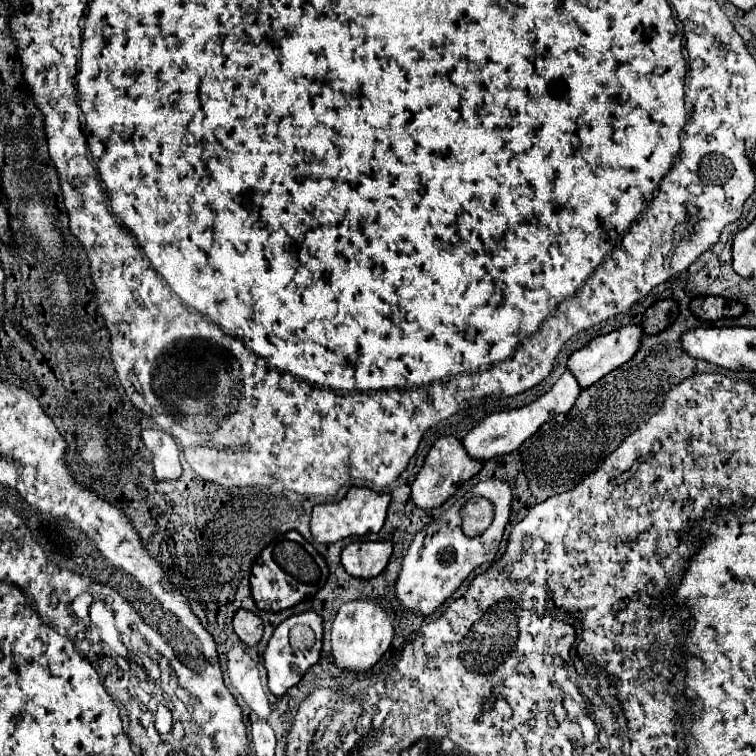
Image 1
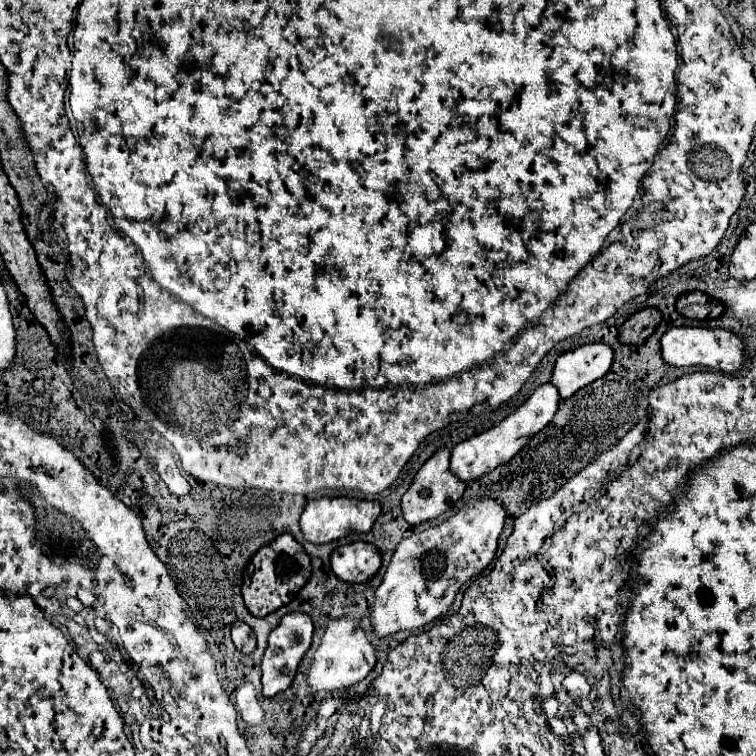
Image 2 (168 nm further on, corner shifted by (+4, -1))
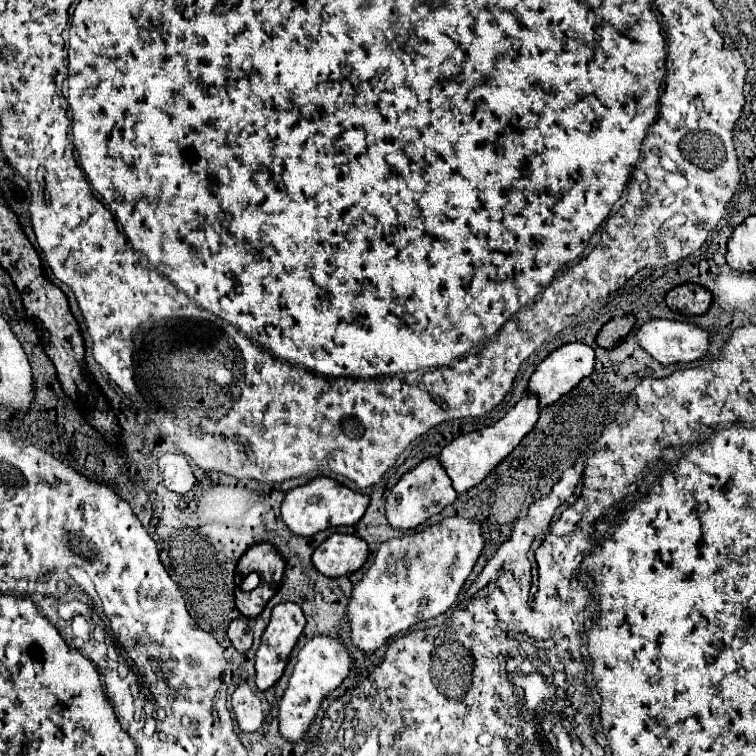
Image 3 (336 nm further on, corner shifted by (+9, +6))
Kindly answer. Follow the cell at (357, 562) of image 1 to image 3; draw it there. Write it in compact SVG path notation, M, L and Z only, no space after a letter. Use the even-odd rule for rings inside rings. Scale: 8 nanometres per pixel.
M331 534L313 552L315 568L331 578L357 572L369 558L367 542L351 534Z

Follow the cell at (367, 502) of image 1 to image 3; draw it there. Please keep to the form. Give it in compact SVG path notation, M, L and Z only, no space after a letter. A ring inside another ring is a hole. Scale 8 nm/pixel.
M319 476L299 488L293 488L287 494L285 504L281 506L281 518L291 532L299 536L313 536L321 530L335 528L335 526L355 526L363 518L367 506L369 506L369 496L357 494L347 486L335 482L333 478Z

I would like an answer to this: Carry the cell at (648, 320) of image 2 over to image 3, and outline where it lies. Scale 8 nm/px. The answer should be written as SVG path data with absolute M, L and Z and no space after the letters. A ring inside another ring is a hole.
M631 314L621 316L621 318L613 318L597 334L597 344L603 348L619 346L623 342L623 338L631 332L633 326L635 326L635 316L631 316Z

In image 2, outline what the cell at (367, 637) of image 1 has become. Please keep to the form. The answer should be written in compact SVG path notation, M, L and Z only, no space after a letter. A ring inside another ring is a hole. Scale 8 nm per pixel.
M346 617L334 619L322 637L322 643L318 651L314 653L314 659L308 667L306 681L312 691L312 695L322 693L322 691L336 691L336 689L346 689L356 683L360 683L376 665L376 649L374 645L366 639L362 627Z

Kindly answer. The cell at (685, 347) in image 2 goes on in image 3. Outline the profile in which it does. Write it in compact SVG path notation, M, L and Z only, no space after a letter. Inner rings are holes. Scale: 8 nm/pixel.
M651 320L639 328L637 340L663 366L701 360L711 346L707 330L679 320Z

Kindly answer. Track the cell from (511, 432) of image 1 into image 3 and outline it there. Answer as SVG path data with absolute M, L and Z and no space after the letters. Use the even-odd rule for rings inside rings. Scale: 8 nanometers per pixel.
M527 392L499 422L495 422L493 426L485 426L481 430L469 432L469 434L461 434L441 450L439 460L447 476L453 480L453 488L457 494L463 494L471 486L479 484L533 430L539 418L539 400L535 398L537 398L535 394Z

